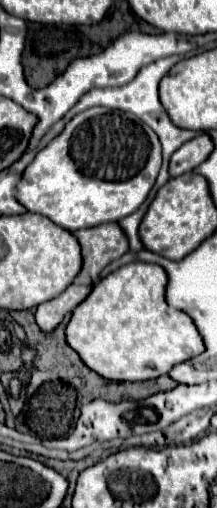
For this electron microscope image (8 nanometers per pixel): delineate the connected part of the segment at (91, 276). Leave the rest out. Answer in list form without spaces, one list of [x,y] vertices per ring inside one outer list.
[[[114,222],[96,228],[76,230],[72,234],[82,248],[82,270],[74,278],[76,284],[94,286],[104,266],[108,266],[108,262],[116,260],[129,249],[127,237]]]

